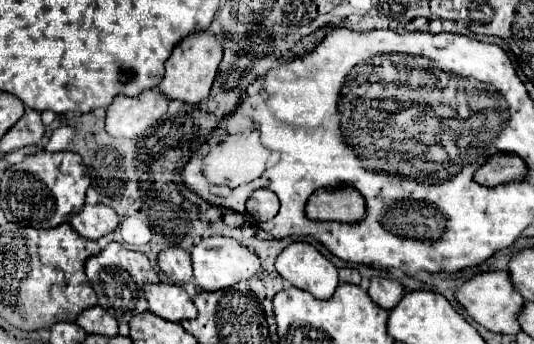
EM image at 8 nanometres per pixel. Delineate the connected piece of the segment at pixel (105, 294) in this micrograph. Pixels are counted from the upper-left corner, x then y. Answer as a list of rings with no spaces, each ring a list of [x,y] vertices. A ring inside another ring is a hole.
[[[109,242],[105,250],[101,250],[97,256],[91,256],[85,264],[85,274],[99,298],[99,306],[117,318],[117,322],[129,322],[133,316],[145,312],[147,300],[143,296],[143,286],[147,282],[159,282],[159,274],[149,264],[145,254],[127,250],[117,242]]]

